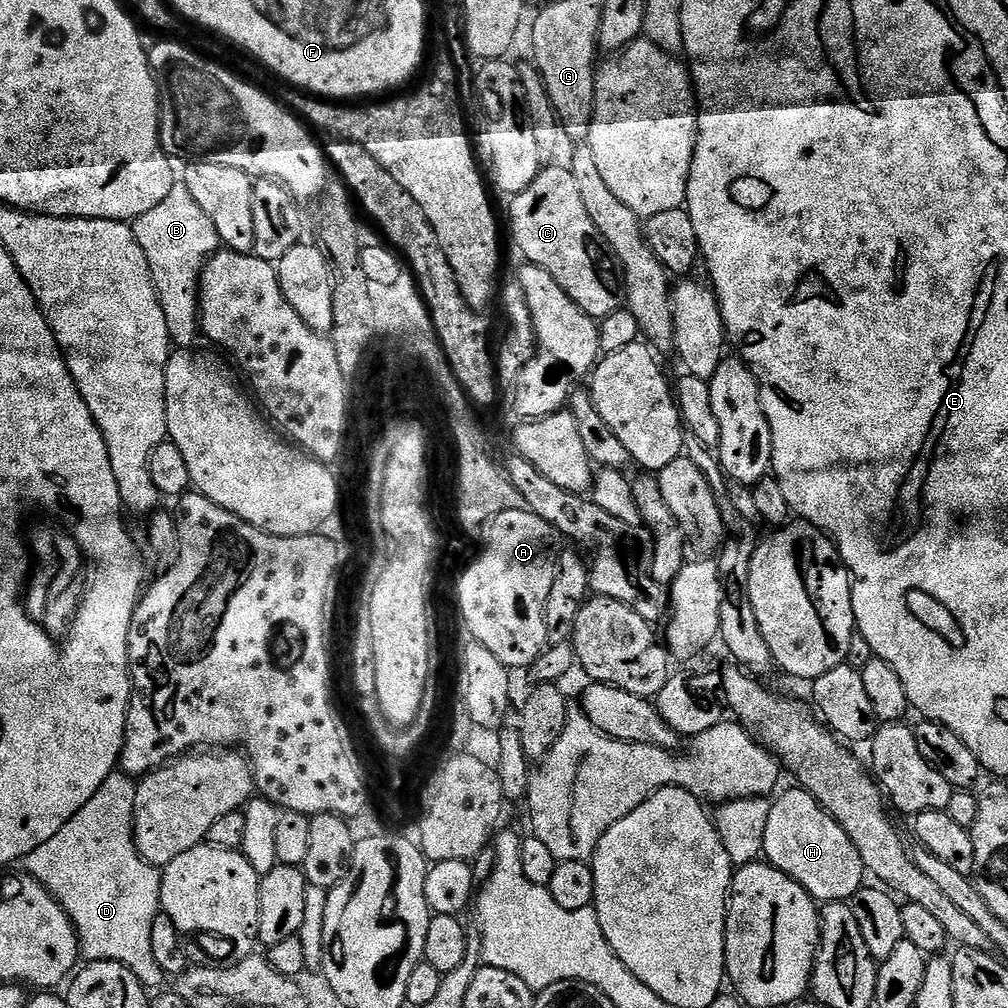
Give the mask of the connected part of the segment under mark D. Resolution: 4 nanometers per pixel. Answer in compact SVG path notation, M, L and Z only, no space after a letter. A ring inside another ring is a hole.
M123 771L109 774L94 798L50 842L30 850L22 868L41 880L68 912L80 936L80 955L85 961L118 962L131 968L145 989L160 990L166 977L154 958L150 930L154 930L154 918L162 912L161 869L147 864L136 848L132 825L136 786L137 781Z

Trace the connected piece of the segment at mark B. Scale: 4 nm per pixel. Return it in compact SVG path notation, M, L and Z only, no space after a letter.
M177 182L154 210L131 221L131 225L138 246L142 246L142 254L146 254L146 262L150 262L150 274L162 314L166 314L166 330L173 345L193 347L200 332L200 275L204 273L208 259L222 248L214 222L210 222L202 206L194 202L190 190Z

